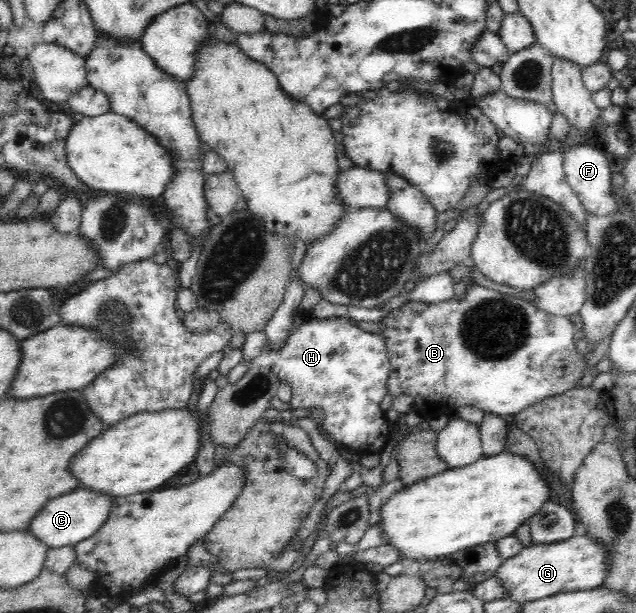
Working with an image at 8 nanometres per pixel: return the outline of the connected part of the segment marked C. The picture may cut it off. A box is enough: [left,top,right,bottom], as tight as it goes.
[26,487,114,549]

